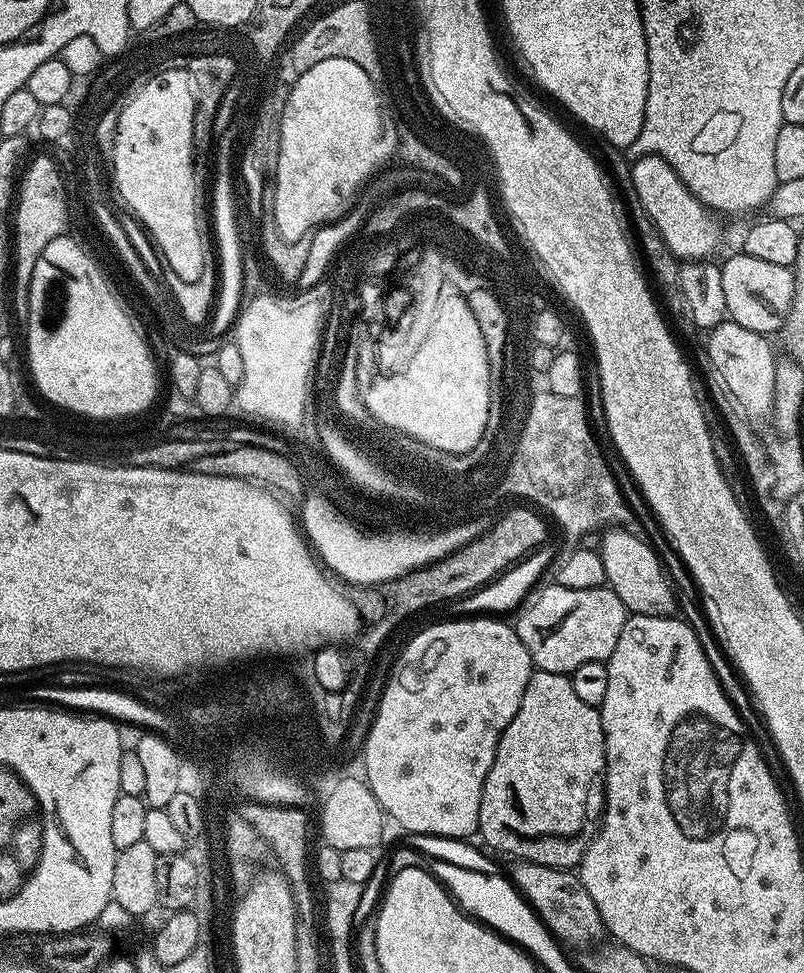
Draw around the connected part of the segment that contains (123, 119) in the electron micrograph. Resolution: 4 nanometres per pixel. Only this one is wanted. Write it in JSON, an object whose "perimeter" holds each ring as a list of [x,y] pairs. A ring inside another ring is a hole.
{"perimeter":[[[170,69],[164,73],[158,73],[149,78],[149,80],[142,84],[137,93],[128,96],[128,101],[122,114],[117,118],[117,128],[114,134],[114,140],[111,144],[110,157],[111,167],[110,175],[114,181],[115,191],[120,191],[122,199],[128,203],[128,208],[137,216],[138,219],[144,223],[143,231],[147,235],[154,238],[154,242],[158,242],[158,256],[162,258],[167,268],[174,270],[174,274],[184,276],[184,280],[197,280],[202,278],[202,270],[209,267],[210,260],[204,253],[204,236],[200,233],[200,220],[196,217],[196,188],[198,188],[198,181],[194,178],[194,166],[192,165],[192,131],[194,130],[194,106],[195,100],[193,91],[190,90],[190,74],[186,69]]]}

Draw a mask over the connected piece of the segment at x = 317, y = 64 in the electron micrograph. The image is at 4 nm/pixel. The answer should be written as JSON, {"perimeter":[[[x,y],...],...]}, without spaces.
{"perimeter":[[[326,58],[325,60],[316,60],[310,63],[308,77],[300,81],[300,88],[292,91],[292,103],[287,103],[280,122],[280,153],[274,165],[277,193],[270,213],[274,218],[277,232],[281,238],[284,240],[300,239],[314,233],[321,225],[328,225],[348,212],[350,205],[357,199],[361,189],[377,172],[385,167],[389,148],[392,148],[392,140],[389,140],[387,132],[380,131],[380,112],[378,111],[378,105],[376,105],[376,94],[374,94],[374,87],[370,84],[365,70],[362,70],[357,63],[350,62],[346,58]]]}

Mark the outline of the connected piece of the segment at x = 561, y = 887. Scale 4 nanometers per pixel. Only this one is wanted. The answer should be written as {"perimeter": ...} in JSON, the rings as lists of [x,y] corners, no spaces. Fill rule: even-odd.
{"perimeter":[[[516,860],[513,865],[510,879],[516,885],[517,892],[528,901],[528,905],[557,940],[565,945],[573,944],[576,948],[592,950],[605,939],[606,929],[602,922],[602,914],[598,914],[594,898],[586,894],[586,886],[582,886],[575,871],[538,866],[529,860]]]}

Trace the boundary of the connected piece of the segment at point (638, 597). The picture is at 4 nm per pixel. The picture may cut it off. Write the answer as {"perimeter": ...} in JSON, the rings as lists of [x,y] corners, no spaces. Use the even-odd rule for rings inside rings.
{"perimeter":[[[608,530],[603,533],[604,541],[598,544],[598,551],[602,558],[602,566],[606,566],[606,584],[611,588],[614,594],[618,594],[618,598],[624,603],[624,607],[629,613],[637,616],[671,616],[677,611],[678,596],[674,591],[673,585],[670,583],[670,577],[660,562],[659,556],[656,555],[652,545],[647,539],[635,536],[634,533],[628,532],[632,530]]]}

